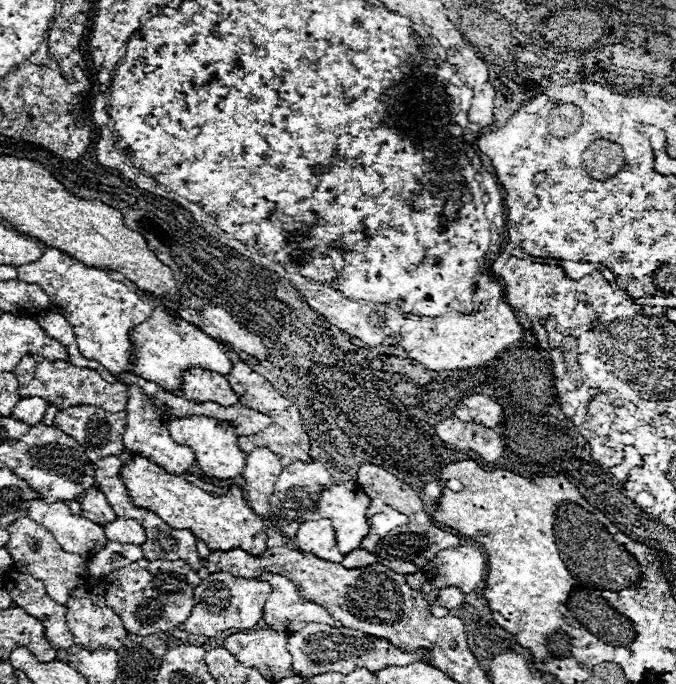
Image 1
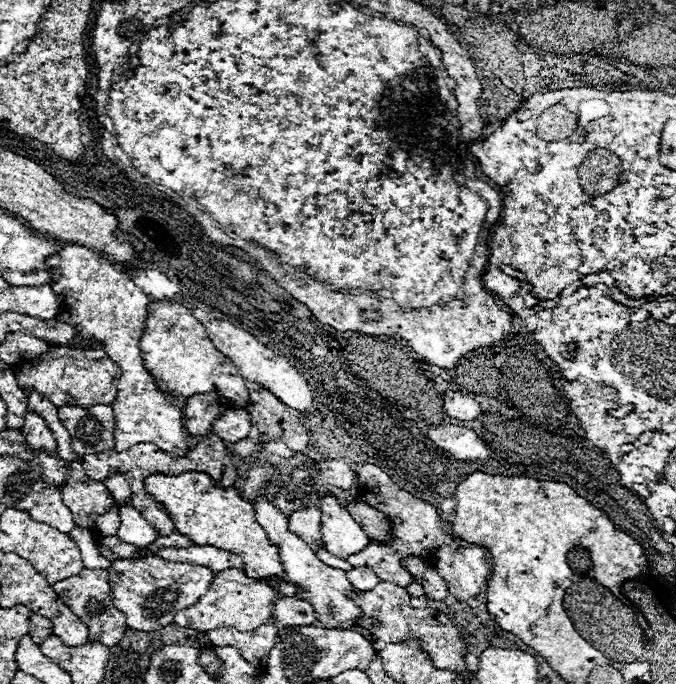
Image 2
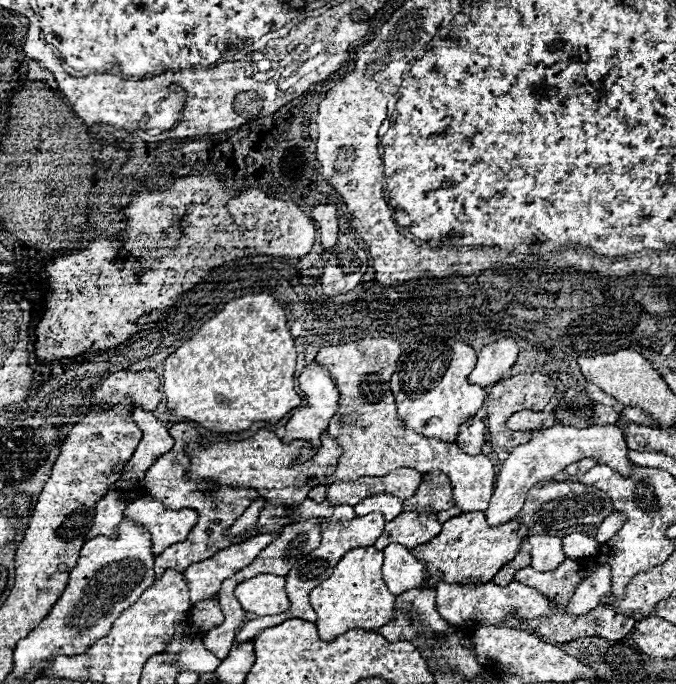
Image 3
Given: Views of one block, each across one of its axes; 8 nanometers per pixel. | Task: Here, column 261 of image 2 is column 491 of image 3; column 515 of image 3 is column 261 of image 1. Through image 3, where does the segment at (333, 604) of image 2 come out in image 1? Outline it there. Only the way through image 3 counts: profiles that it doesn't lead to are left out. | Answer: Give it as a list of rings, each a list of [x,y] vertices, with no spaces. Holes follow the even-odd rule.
[[[254,448],[248,458],[246,458],[246,468],[244,468],[244,484],[246,484],[246,500],[248,506],[262,516],[264,520],[270,520],[270,496],[274,490],[274,484],[278,476],[282,474],[280,470],[280,458],[270,452],[268,448]]]

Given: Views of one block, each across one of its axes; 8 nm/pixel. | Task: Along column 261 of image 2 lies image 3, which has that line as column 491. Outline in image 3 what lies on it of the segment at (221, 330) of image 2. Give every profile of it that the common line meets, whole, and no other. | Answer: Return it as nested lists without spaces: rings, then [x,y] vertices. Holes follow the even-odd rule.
[[[500,338],[492,344],[486,344],[478,352],[478,364],[468,376],[468,382],[488,388],[504,378],[514,366],[518,356],[518,344],[514,338]]]

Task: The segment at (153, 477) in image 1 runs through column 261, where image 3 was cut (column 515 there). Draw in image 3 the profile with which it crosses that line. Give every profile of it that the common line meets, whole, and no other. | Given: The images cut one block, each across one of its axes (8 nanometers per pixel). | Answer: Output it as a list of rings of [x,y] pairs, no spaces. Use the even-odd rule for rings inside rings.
[[[466,512],[446,520],[438,536],[412,550],[412,554],[426,564],[426,570],[430,574],[428,582],[422,584],[422,588],[432,588],[436,586],[436,582],[490,582],[494,574],[498,574],[498,570],[520,550],[524,542],[524,534],[520,532],[520,528],[522,524],[518,520],[490,526],[484,512]]]

